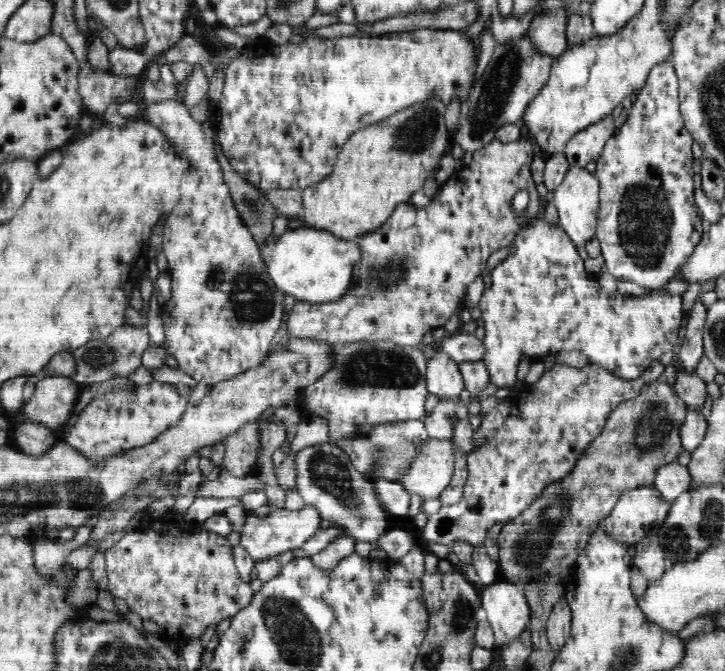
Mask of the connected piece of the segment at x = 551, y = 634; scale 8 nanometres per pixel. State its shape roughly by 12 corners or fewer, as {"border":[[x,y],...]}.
{"border":[[560,598],[546,623],[550,649],[556,654],[571,636],[572,613]]}

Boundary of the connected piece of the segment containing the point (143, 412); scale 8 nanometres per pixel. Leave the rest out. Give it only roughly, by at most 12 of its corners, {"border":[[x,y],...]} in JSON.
{"border":[[166,382],[94,397],[62,440],[100,466],[176,426]]}

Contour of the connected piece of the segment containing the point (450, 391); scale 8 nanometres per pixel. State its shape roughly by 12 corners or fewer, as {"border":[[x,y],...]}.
{"border":[[437,349],[426,362],[426,390],[459,398],[465,384],[458,363]]}

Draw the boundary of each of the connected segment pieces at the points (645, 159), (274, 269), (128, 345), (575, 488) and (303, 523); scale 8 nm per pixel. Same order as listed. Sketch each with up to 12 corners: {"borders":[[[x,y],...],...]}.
{"borders":[[[671,59],[596,161],[596,238],[662,290],[702,238]],[[326,230],[264,244],[266,271],[298,302],[338,301],[362,253]],[[124,323],[72,352],[78,384],[126,378],[151,348],[146,327]],[[655,381],[498,534],[500,579],[564,578],[619,496],[684,451]],[[321,513],[249,514],[239,544],[254,563],[300,548],[320,530]]]}

